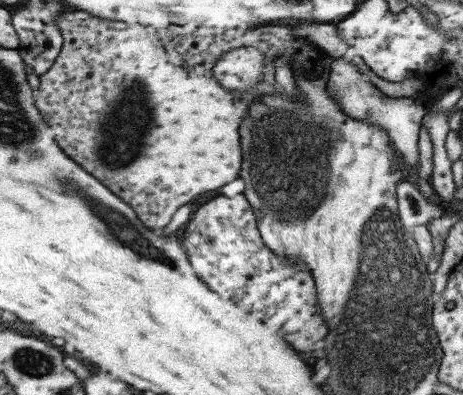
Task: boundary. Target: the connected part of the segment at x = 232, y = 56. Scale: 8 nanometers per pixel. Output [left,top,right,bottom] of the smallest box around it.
[214,47,263,91]

